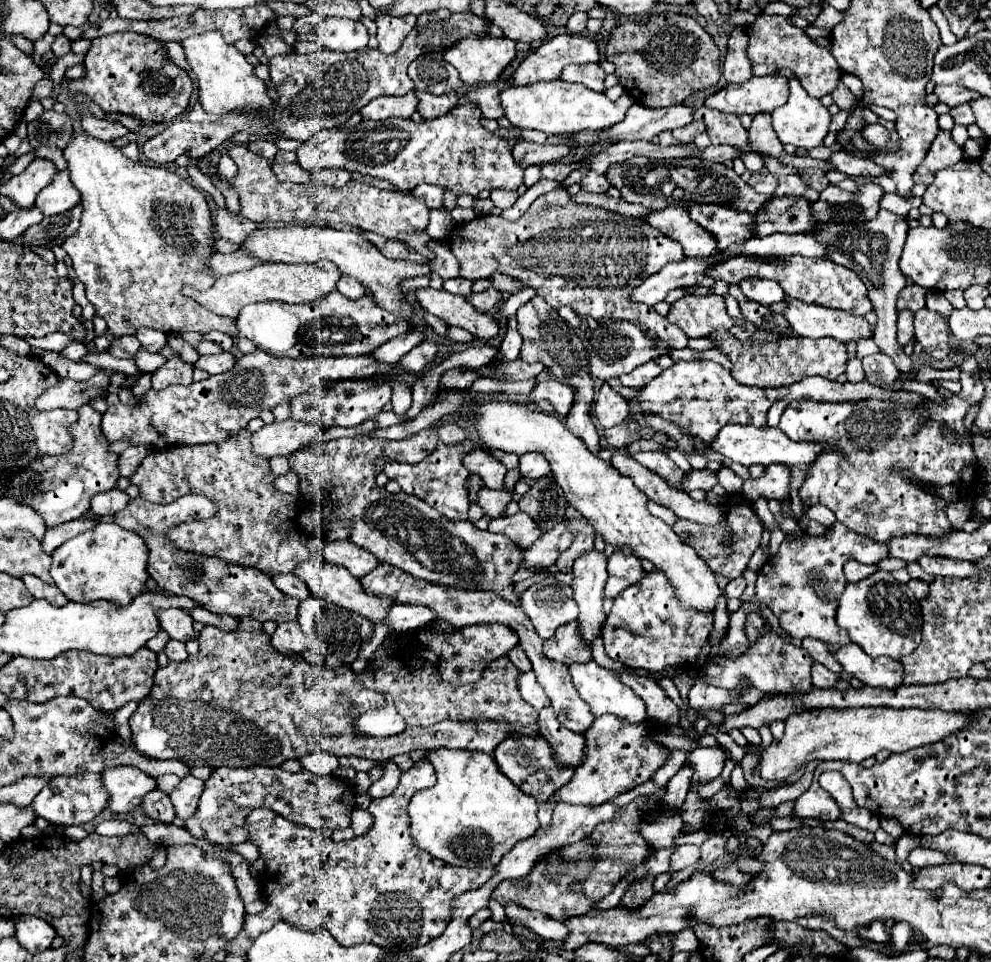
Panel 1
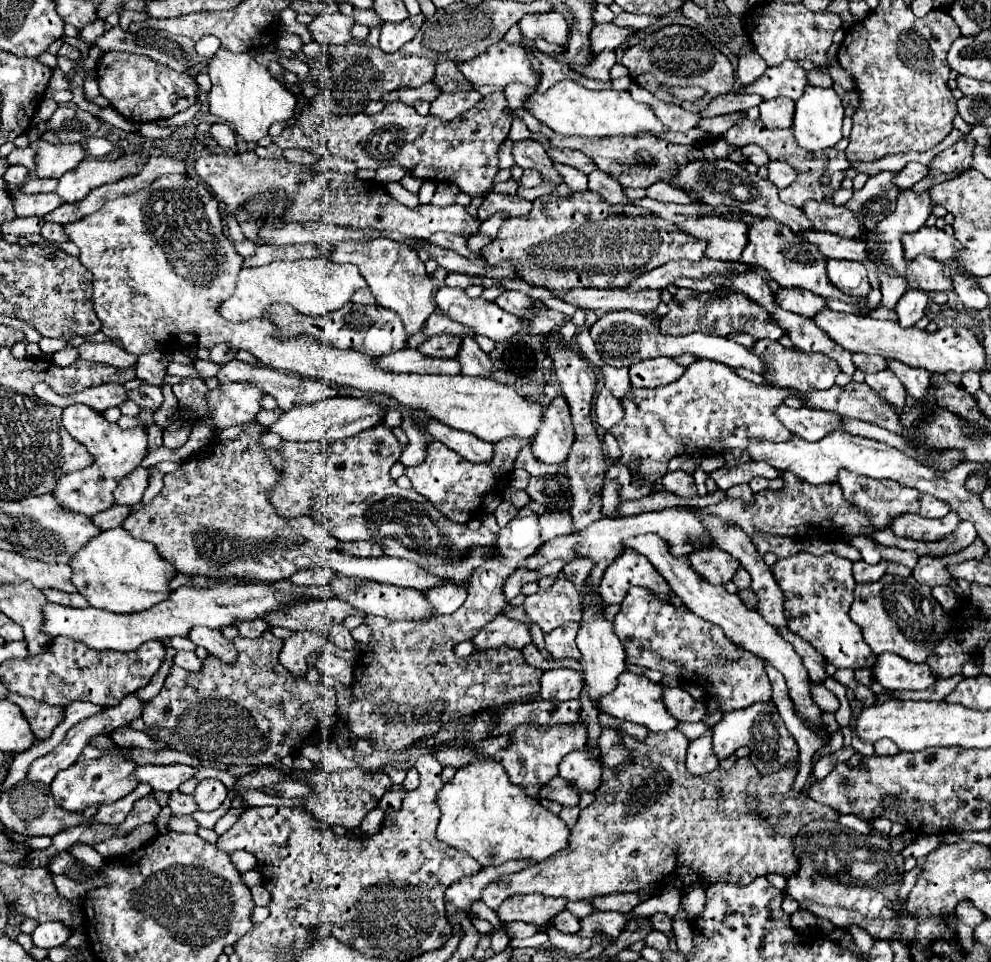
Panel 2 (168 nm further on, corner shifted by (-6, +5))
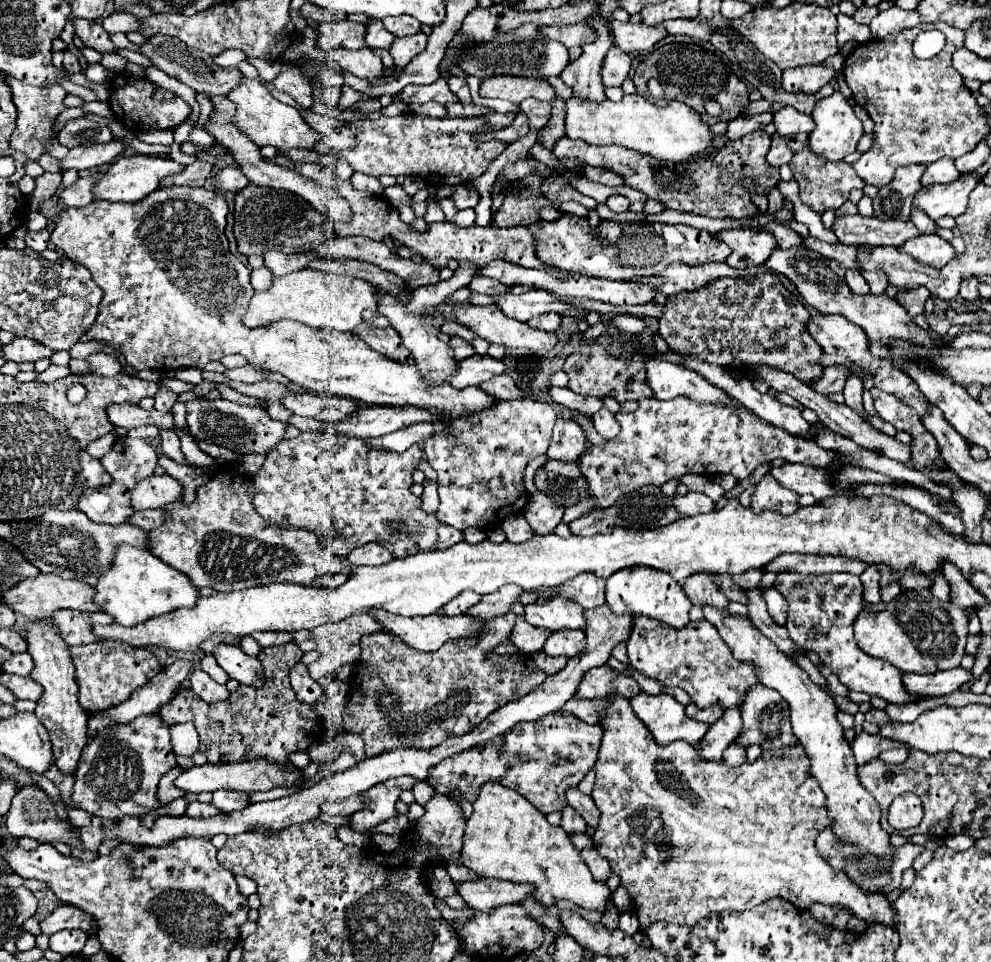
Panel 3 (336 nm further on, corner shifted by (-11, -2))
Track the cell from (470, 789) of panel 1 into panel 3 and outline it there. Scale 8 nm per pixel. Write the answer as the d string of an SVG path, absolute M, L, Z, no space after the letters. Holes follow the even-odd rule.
M497 781L483 783L477 799L473 801L473 813L467 819L467 827L465 827L461 861L479 877L499 877L499 879L515 881L515 883L533 883L537 887L533 891L533 899L541 901L545 907L553 905L559 899L569 899L583 909L605 911L607 901L611 899L609 887L603 883L597 883L591 877L589 867L585 865L585 861L581 859L573 843L569 841L569 835L561 827L553 827L545 819L545 815L539 813L531 803L527 803L517 791L511 791L509 787Z

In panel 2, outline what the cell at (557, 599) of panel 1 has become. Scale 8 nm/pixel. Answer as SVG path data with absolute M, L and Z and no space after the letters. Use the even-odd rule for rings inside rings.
M558 578L550 588L526 596L524 612L546 634L552 632L554 628L560 628L566 622L580 622L582 600L570 580Z

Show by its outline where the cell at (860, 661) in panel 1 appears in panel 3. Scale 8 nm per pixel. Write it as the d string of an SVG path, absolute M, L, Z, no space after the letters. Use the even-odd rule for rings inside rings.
M955 667L949 671L937 671L931 675L911 675L903 673L905 691L913 697L933 697L933 695L949 695L957 691L963 683L971 679L971 671L963 667Z

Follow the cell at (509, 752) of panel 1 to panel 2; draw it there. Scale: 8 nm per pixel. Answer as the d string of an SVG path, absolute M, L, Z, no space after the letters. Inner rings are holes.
M556 776L554 780L550 780L546 784L546 788L540 790L540 796L546 798L546 800L560 802L562 806L578 806L578 802L580 802L580 796L560 776Z

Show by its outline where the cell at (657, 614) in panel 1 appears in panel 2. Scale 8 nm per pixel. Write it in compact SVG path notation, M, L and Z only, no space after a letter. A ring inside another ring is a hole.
M638 586L630 588L620 608L614 632L626 650L626 662L642 668L654 668L662 674L670 674L702 687L706 697L718 704L716 712L706 712L702 718L706 726L712 728L718 724L724 712L742 710L754 702L768 702L772 698L764 662L750 652L740 650L722 634L716 634L716 626L700 616L694 616L694 612L662 602Z

